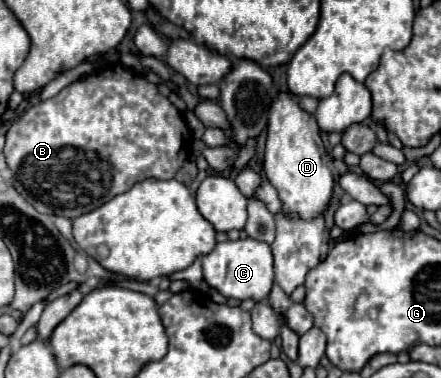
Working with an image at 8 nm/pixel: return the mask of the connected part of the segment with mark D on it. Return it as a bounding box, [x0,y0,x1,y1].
[263,91,333,219]

